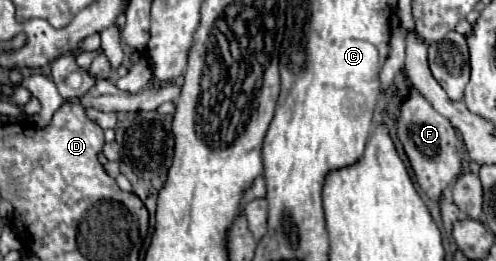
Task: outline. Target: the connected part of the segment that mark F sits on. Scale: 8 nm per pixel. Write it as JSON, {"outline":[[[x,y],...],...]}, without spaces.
{"outline":[[[408,83],[410,95],[400,105],[400,115],[396,119],[396,135],[404,147],[404,153],[410,159],[412,171],[416,175],[418,185],[426,191],[432,201],[438,201],[442,189],[452,185],[456,177],[462,173],[462,159],[464,159],[464,143],[460,141],[454,125],[442,117],[432,103]]]}

